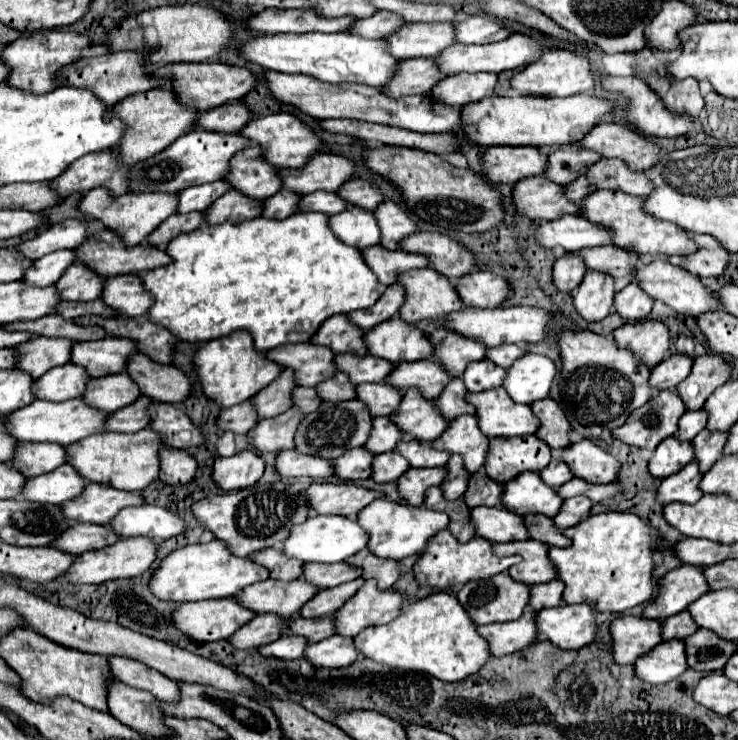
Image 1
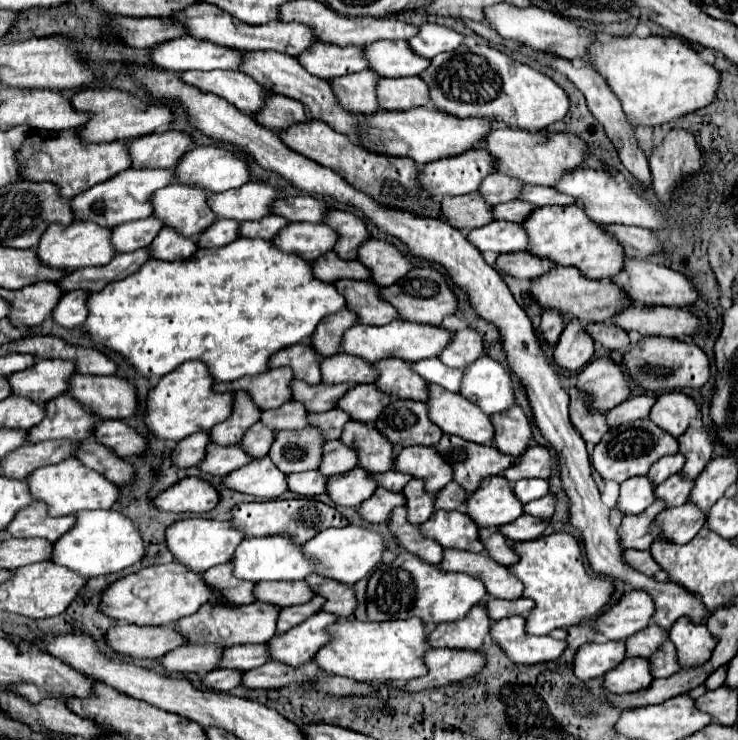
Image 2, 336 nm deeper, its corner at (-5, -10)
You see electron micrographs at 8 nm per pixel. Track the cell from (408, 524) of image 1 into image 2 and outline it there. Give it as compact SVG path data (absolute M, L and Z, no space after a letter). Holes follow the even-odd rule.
M361 526L329 528L303 544L303 552L315 562L315 574L337 580L347 586L353 586L355 582L365 578L381 562L383 550L385 542L381 540L381 536Z

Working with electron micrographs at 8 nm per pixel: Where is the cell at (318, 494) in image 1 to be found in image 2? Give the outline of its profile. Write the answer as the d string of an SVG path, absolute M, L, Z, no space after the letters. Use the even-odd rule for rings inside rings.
M293 498L293 500L269 500L269 502L249 502L249 504L237 504L231 510L231 528L247 534L247 536L275 536L275 534L287 534L295 544L305 544L315 534L319 534L325 528L343 528L347 526L347 520L331 506L307 500L307 498Z

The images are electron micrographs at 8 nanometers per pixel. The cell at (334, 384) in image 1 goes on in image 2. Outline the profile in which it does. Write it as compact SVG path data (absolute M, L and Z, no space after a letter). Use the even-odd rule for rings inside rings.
M289 400L287 404L275 408L275 410L263 410L259 422L267 426L269 430L301 430L307 426L309 412L301 402Z

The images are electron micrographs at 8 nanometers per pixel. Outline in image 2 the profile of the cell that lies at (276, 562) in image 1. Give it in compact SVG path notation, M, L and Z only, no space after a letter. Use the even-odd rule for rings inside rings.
M219 564L203 572L203 580L207 586L213 588L213 596L217 602L225 604L251 604L253 598L253 582L239 582L231 578L231 564Z

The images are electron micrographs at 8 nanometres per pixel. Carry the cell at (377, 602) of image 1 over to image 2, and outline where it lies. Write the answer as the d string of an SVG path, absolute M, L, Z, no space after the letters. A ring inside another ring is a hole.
M319 612L313 618L307 618L299 626L287 630L285 634L277 634L267 642L267 652L273 662L281 662L287 666L303 666L309 662L325 642L329 642L329 634L325 628L337 622L333 614Z

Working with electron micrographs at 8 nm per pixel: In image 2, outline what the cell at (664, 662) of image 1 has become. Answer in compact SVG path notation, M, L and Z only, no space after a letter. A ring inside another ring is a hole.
M625 658L619 666L611 668L603 676L603 690L611 694L637 692L647 688L653 682L651 672L647 668L647 660L643 658Z

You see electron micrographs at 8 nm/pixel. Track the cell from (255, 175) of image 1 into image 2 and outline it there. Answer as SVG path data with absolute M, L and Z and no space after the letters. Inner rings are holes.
M179 184L165 186L151 196L153 216L177 230L177 234L195 240L215 220L215 214L211 214L207 206L207 198L209 194L203 194L199 188Z

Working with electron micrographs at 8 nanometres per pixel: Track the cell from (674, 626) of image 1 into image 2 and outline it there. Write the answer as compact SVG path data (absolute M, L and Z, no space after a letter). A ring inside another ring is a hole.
M649 624L647 628L639 630L637 634L625 640L625 656L627 658L649 658L649 654L655 652L655 646L667 640L665 636L667 634L663 634L663 630Z

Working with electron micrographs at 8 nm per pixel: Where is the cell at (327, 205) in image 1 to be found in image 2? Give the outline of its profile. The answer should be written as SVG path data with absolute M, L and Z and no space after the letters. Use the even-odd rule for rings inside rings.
M267 214L265 218L255 220L255 222L241 222L239 224L239 236L271 240L285 224L287 224L285 218L279 218L275 214Z

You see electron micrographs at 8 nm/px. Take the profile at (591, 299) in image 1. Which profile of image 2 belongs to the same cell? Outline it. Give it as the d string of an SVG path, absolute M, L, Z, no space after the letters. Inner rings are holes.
M569 322L561 332L561 338L553 350L553 362L557 368L575 374L589 364L593 356L593 342L583 334L581 322Z

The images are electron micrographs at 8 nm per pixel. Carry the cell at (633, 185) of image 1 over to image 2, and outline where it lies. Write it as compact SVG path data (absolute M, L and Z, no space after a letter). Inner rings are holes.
M523 186L523 190L517 196L519 200L525 200L533 206L567 206L573 204L573 198L567 198L551 188L545 186Z

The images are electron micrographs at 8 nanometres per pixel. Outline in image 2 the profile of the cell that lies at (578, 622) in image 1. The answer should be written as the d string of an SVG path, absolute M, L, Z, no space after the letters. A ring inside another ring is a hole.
M509 616L491 624L491 638L501 646L507 658L515 664L539 664L559 658L565 650L563 640L551 636L527 636L523 632L525 618Z

